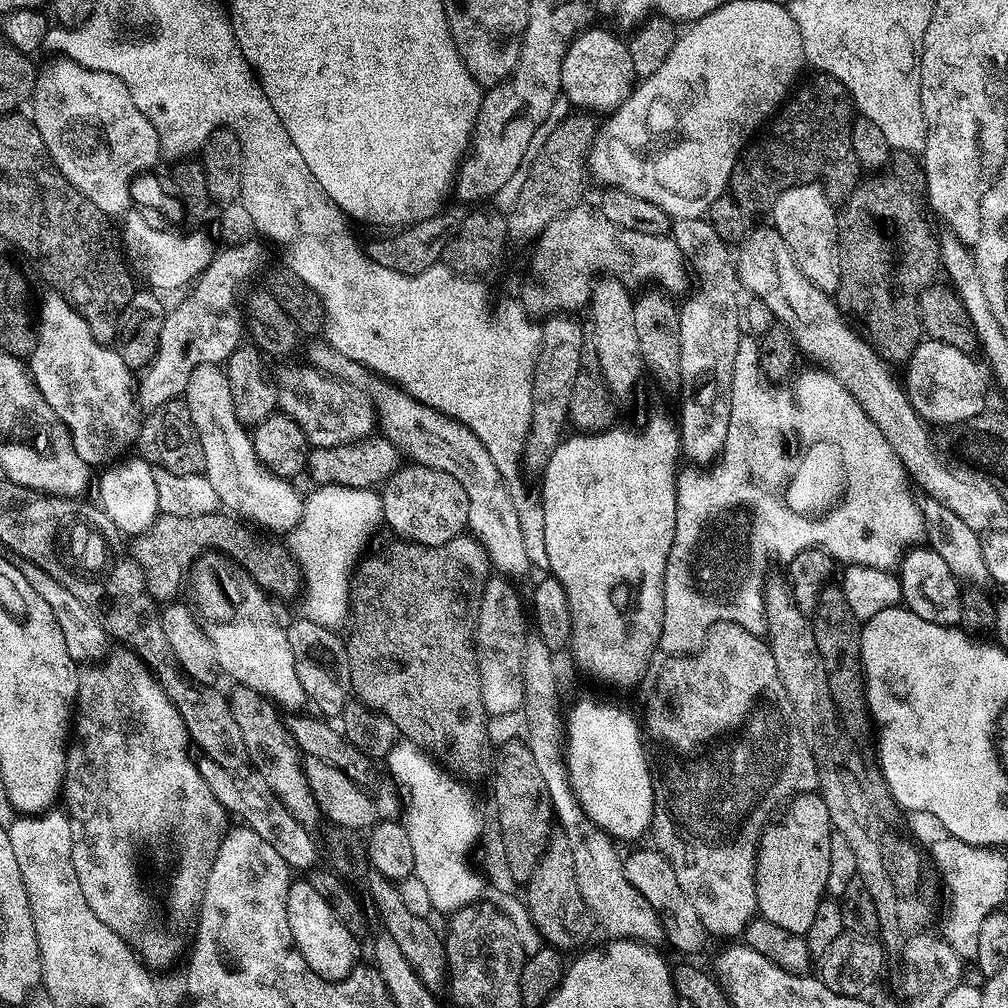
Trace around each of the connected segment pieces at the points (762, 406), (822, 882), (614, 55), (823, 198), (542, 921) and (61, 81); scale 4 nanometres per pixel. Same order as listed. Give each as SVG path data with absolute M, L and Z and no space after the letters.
M752 338L741 339L738 354L734 357L734 378L730 386L730 426L726 429L724 449L707 466L681 467L679 469L676 477L674 542L670 546L670 558L666 562L662 634L658 645L661 653L669 652L667 654L669 657L675 658L681 655L682 650L688 650L686 649L688 647L692 647L692 650L702 647L708 637L708 631L716 625L712 621L712 527L714 526L712 516L740 516L740 504L748 504L748 508L752 508L752 540L756 540L756 544L760 544L760 552L764 552L764 544L768 544L768 540L764 540L764 536L768 536L768 520L772 520L772 532L776 532L776 536L772 536L772 548L776 548L776 552L780 552L780 556L788 556L788 548L792 548L792 552L802 552L807 548L821 547L830 553L833 561L840 563L841 560L841 565L844 566L857 564L858 566L895 569L906 551L919 541L916 539L924 536L924 519L920 513L917 497L912 497L913 489L910 487L904 467L894 454L890 442L886 442L882 430L878 430L878 426L874 426L874 422L870 422L866 410L862 410L862 406L850 394L850 390L846 390L842 386L842 382L838 382L838 378L834 378L829 372L816 366L808 366L808 369L800 377L798 376L791 381L791 383L793 382L792 388L775 388L772 385L775 383L765 374L760 365L759 343Z
M818 794L801 799L796 805L788 821L781 828L767 831L760 842L756 906L763 919L782 926L782 930L790 930L790 934L803 936L810 930L818 902L825 899L828 890L826 874L830 874L830 838L834 829L830 810L826 810L826 802Z
M589 27L579 33L569 44L562 62L560 91L573 109L589 110L594 114L604 111L606 114L626 102L638 77L627 43L623 39L619 40L614 33L596 27Z
M799 184L786 190L770 209L771 227L782 234L782 242L788 244L798 270L808 277L811 284L829 294L835 293L840 281L837 213L833 201L819 184Z
M557 839L544 852L543 859L526 885L526 891L528 916L536 928L536 933L547 947L568 954L571 948L580 950L589 943L587 940L591 938L592 931L597 931L598 924L579 893L578 882L575 881L573 855L570 854L565 839Z
M63 58L57 64L46 69L36 77L36 89L32 91L30 101L30 119L42 134L42 142L46 142L46 150L56 164L56 169L74 185L83 196L90 198L98 210L102 210L109 218L123 217L133 207L130 186L137 176L151 173L152 168L162 160L162 142L146 114L134 106L134 98L122 82L109 72L90 70L72 60Z

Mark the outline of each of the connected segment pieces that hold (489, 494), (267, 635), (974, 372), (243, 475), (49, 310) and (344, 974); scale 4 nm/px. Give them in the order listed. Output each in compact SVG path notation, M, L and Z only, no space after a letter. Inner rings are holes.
M321 342L309 350L308 356L317 369L340 378L347 378L351 383L359 384L372 398L378 411L378 422L383 435L391 444L396 445L405 457L408 456L419 467L437 468L450 478L458 478L462 482L462 490L466 490L466 498L470 502L468 528L488 552L492 567L497 573L509 578L517 578L524 571L529 571L530 565L526 558L526 550L522 543L522 530L518 527L518 512L514 510L514 498L508 489L508 482L498 474L498 466L494 466L490 454L485 454L480 448L478 438L468 429L461 430L453 424L445 423L429 411L405 400L402 392L394 386L383 382L354 363L350 358L338 354L327 343Z
M220 554L205 555L203 560L195 565L194 573L190 578L190 588L191 584L193 600L191 603L194 605L195 616L202 630L213 643L221 673L225 677L228 675L230 679L236 680L232 682L237 685L253 688L255 692L261 692L273 701L303 701L305 694L302 690L302 682L298 682L298 672L294 670L294 652L290 650L287 631L276 625L276 612L268 605L269 597L264 589L253 583L247 572L228 563Z
M931 338L921 339L912 357L906 361L908 373L902 376L908 401L921 420L932 426L960 424L963 420L974 419L983 410L985 373L972 359L969 353L958 350L958 346L946 346L946 342Z
M217 365L198 366L190 376L184 401L202 443L203 473L210 486L217 491L221 507L239 519L252 520L253 522L248 522L272 532L287 534L295 529L304 514L305 499L289 479L276 476L257 458L251 433L245 425L238 422L234 412L227 373ZM204 375L208 375L208 390L200 386L200 379Z
M49 290L40 300L40 316L38 312L38 323L36 329L36 345L30 357L30 375L32 381L36 383L36 389L42 394L42 398L50 406L50 410L54 410L54 414L68 428L68 436L72 439L74 450L78 454L78 458L82 458L89 466L108 466L117 458L123 457L128 451L127 448L137 443L138 440L138 416L136 420L136 412L138 413L138 405L134 397L134 376L126 366L126 362L122 362L122 358L117 354L115 347L99 344L94 338L94 334L90 334L90 326L86 326L86 322L79 316L75 310L66 302L66 298L55 290Z
M293 879L289 883L286 914L296 949L302 954L302 958L306 958L308 968L317 972L323 980L344 980L351 974L352 969L357 967L356 955L360 952L359 946L356 945L357 937L335 916L327 898L307 879Z

